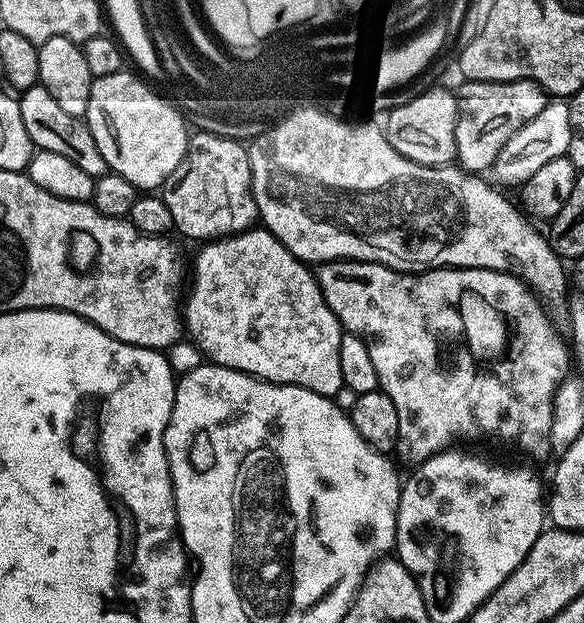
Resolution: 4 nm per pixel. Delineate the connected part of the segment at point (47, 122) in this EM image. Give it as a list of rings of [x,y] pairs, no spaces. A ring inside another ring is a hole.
[[[39,84],[23,91],[19,99],[22,120],[26,124],[26,132],[30,132],[30,140],[36,150],[66,156],[73,164],[78,164],[82,172],[95,179],[109,173],[106,160],[102,160],[102,152],[98,152],[98,144],[94,144],[94,136],[90,136],[90,128],[84,118],[70,116],[70,112],[65,112],[58,100],[54,100],[54,96],[50,96],[50,92],[46,92],[46,88]]]

